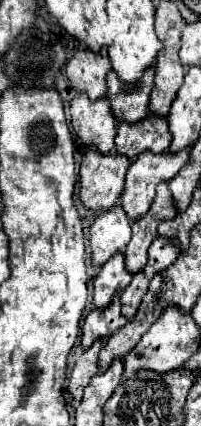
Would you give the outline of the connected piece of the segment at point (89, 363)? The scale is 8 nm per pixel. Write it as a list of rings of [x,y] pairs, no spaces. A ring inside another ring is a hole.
[[[96,341],[86,353],[80,355],[80,359],[76,361],[72,373],[70,373],[70,381],[68,381],[68,393],[72,395],[74,401],[80,401],[82,399],[82,391],[84,387],[90,383],[90,379],[98,373],[96,369],[96,359],[98,359],[98,353],[102,349],[102,343]]]

